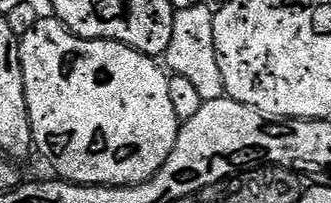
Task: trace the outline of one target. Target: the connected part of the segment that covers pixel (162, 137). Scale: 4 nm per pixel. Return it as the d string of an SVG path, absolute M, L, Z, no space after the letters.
M54 16L40 18L24 34L24 39L18 42L18 64L22 68L24 95L28 119L32 125L32 140L35 149L57 170L59 177L65 182L74 182L78 186L136 186L153 178L168 161L170 152L176 143L176 137L182 125L174 112L174 103L170 100L169 75L165 67L160 66L155 57L138 52L121 42L106 42L102 38L79 38L71 34Z

